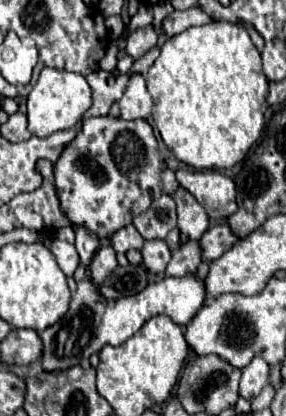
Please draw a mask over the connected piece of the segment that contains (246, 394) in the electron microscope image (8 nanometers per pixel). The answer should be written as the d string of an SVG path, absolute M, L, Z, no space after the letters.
M253 358L249 366L243 368L239 396L245 400L253 400L269 382L269 366L263 358Z

